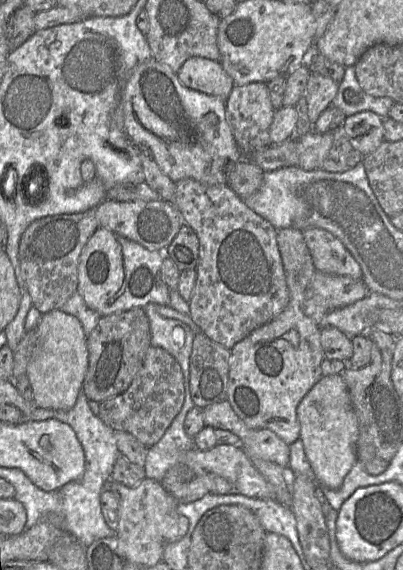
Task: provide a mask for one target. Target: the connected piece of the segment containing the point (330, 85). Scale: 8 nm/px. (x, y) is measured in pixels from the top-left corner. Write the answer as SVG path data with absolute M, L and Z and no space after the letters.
M310 74L305 96L309 120L315 124L321 113L331 105L336 97L339 83L320 74Z

